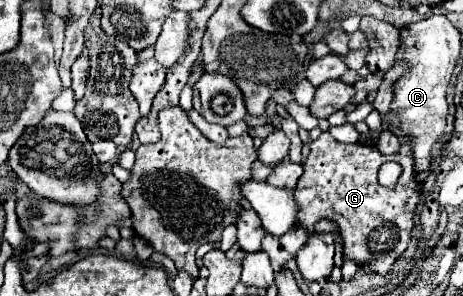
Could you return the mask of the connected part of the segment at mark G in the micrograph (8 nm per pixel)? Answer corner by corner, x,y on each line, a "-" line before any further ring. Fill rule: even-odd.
322,133
310,143
304,173
294,189
294,195
300,205
296,225
312,233
316,221
332,219
338,223
344,237
346,257
354,259
358,265
370,263
374,271
386,273
410,243
414,209
420,203
420,185
414,181
414,161
410,155
386,157
376,149
376,145
344,145
330,133
-
386,161
398,161
402,165
402,175
396,187
390,189
378,183
378,169

